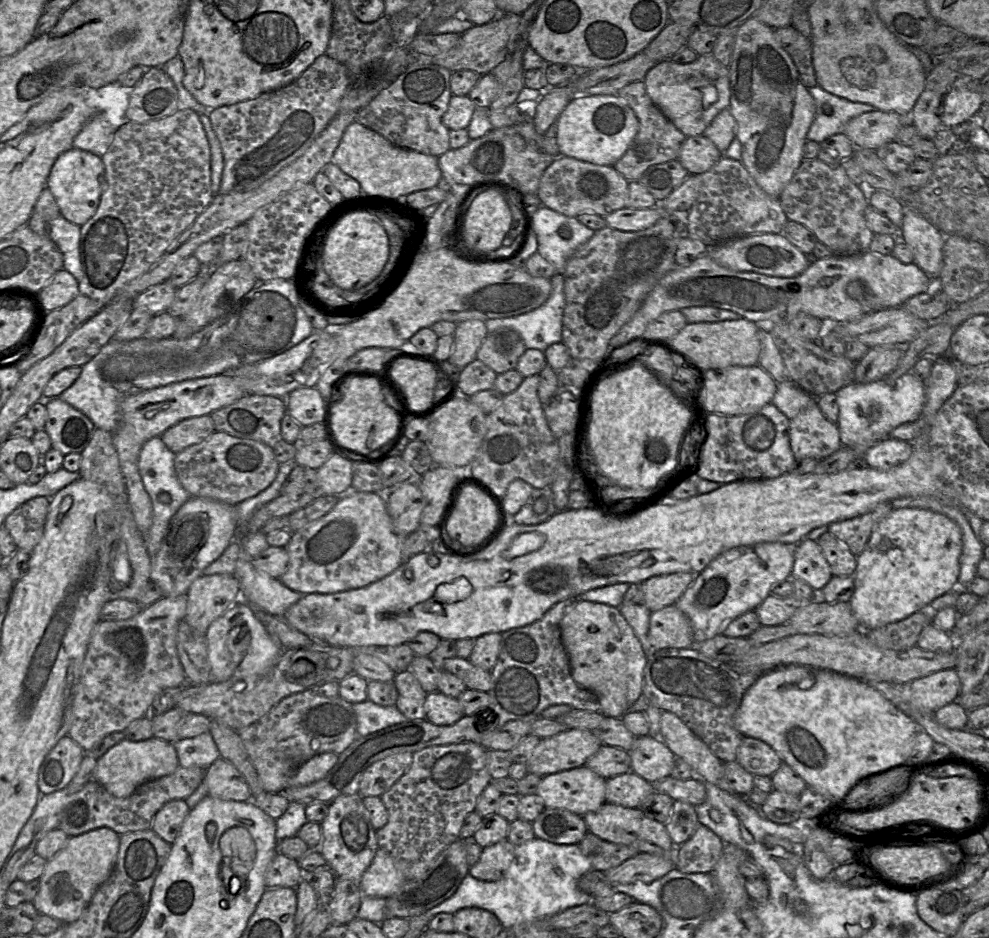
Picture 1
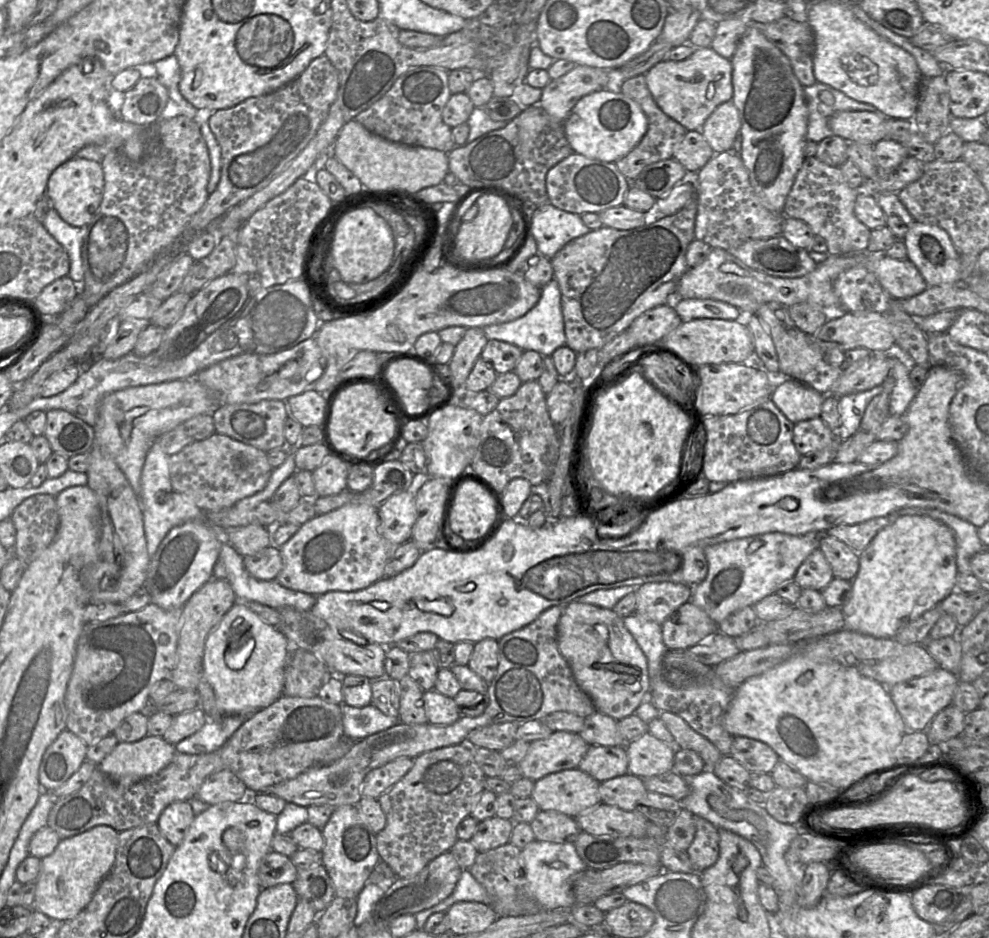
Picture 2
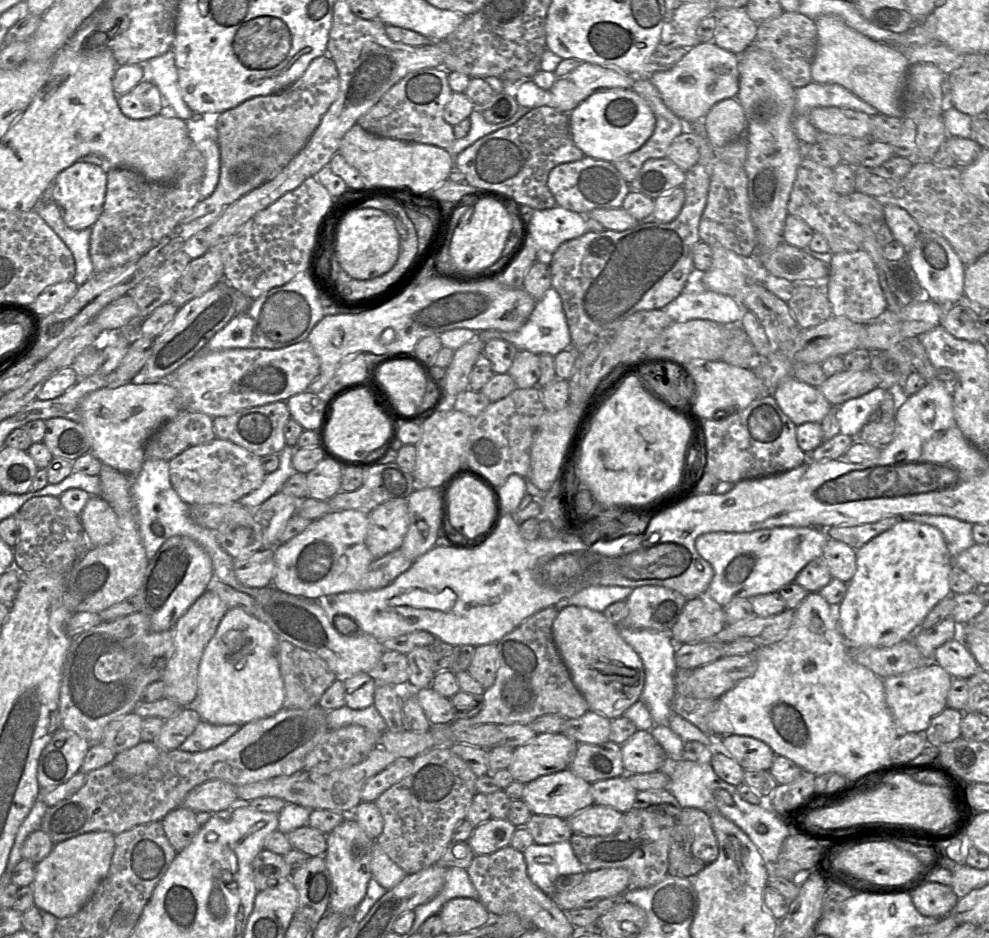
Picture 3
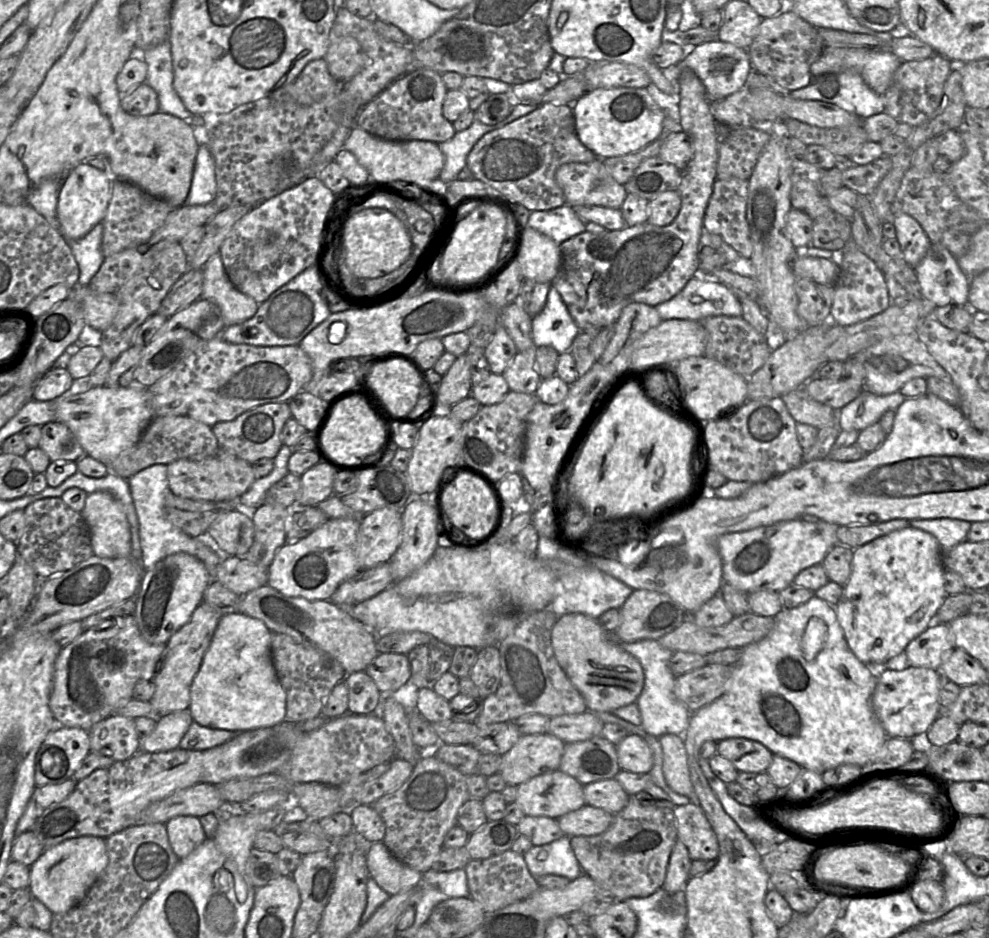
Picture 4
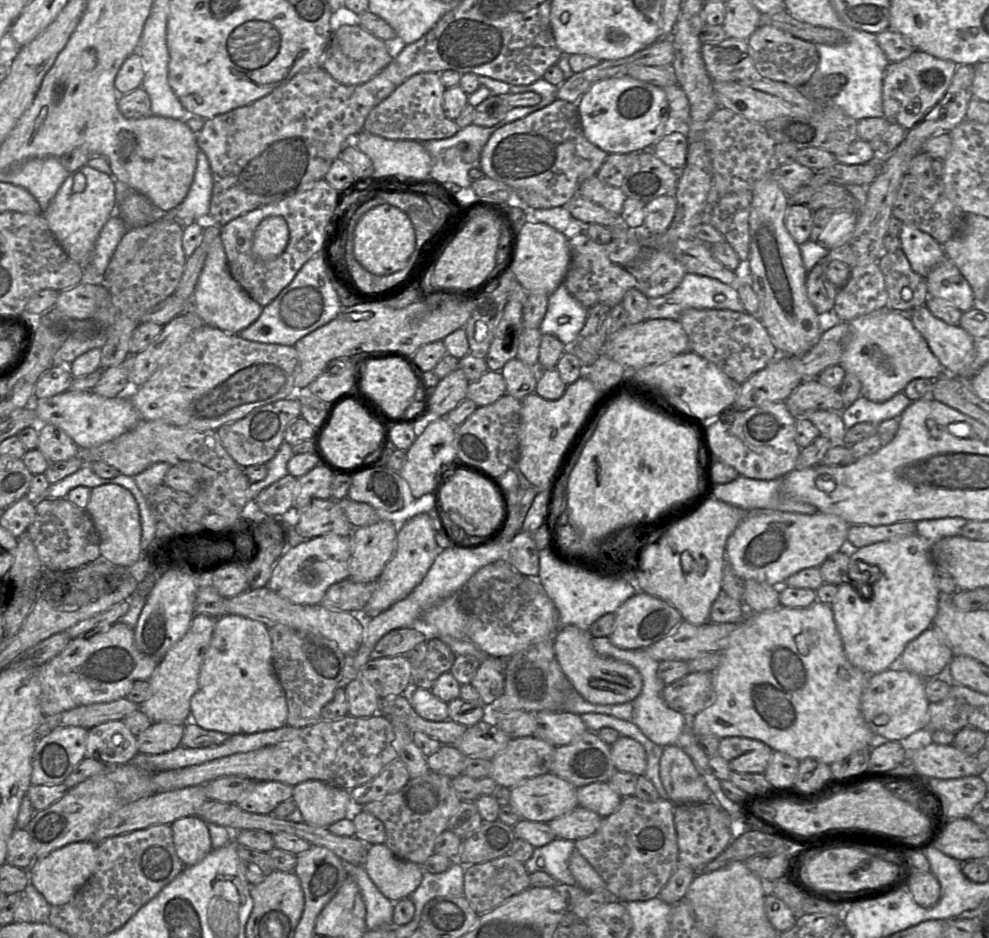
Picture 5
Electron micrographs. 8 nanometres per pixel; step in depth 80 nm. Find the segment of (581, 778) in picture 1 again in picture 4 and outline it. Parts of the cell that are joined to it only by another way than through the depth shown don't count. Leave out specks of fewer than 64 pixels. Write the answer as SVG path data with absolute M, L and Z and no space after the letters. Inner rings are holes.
M555 770L519 784L516 802L526 816L558 819L586 804L583 788L572 776Z

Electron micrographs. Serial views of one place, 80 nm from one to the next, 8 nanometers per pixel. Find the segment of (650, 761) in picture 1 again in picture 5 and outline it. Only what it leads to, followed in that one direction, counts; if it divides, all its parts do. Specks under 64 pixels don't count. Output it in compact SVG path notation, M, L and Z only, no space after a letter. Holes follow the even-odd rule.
M620 736L610 746L610 751L616 771L645 776L647 755L638 741L627 736Z

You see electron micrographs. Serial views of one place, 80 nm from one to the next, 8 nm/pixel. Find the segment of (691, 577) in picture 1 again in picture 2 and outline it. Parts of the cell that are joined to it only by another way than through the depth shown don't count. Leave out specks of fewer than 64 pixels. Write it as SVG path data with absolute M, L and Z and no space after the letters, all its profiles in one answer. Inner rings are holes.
M645 583L635 591L635 613L661 625L682 604L691 600L692 592L693 587L683 583Z

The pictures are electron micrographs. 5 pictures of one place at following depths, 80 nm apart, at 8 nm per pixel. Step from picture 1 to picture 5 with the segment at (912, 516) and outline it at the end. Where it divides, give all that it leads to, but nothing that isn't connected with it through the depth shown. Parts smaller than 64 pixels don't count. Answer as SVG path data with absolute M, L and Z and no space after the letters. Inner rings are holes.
M916 534L892 541L877 542L856 550L850 556L846 581L838 585L838 592L830 606L833 610L834 621L841 636L847 659L853 666L862 670L866 674L880 673L889 669L891 665L897 665L906 645L933 625L934 618L938 612L939 600L942 594L940 593L935 582L934 572L936 566L931 559L929 546L930 544L928 542Z

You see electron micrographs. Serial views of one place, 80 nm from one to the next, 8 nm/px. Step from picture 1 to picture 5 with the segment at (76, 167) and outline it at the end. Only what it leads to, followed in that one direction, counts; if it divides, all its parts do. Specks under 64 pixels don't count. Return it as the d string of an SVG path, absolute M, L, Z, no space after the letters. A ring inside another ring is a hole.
M86 165L77 172L69 174L42 214L58 243L71 259L77 262L81 268L84 268L90 262L101 229L114 215L115 208L116 181L107 174ZM77 173L83 174L86 178L86 187L81 192L73 190L74 178Z

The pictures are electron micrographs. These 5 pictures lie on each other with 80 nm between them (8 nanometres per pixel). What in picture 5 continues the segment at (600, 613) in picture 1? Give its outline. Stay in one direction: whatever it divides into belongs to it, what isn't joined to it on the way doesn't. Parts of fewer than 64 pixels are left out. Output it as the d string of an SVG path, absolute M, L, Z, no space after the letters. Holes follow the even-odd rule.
M569 625L554 636L556 660L571 687L592 704L608 705L632 702L642 690L642 677L632 665L600 656L592 646L588 631Z

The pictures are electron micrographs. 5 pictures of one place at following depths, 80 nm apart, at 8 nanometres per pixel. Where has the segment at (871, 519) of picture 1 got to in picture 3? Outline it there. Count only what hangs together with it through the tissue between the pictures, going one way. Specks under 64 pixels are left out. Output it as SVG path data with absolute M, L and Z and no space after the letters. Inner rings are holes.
M893 516L875 523L830 527L826 529L826 533L829 539L841 541L857 550L901 521L901 517Z

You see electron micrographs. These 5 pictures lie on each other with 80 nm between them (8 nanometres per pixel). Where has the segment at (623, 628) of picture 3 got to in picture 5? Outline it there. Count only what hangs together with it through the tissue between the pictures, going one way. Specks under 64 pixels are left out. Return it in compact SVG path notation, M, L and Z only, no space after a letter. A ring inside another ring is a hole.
M609 637L592 638L594 650L603 657L628 663L635 667L642 677L642 690L631 702L633 705L633 722L642 733L660 747L676 744L679 736L688 728L689 719L685 715L671 709L666 705L662 697L662 691L666 686L658 677L659 662L653 659L645 649L621 649L613 645Z

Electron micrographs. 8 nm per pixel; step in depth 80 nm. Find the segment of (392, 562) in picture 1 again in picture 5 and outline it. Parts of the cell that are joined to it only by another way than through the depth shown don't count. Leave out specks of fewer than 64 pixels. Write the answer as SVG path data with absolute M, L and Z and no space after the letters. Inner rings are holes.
M333 533L311 539L294 540L273 567L267 587L295 604L320 604L328 588L350 575L351 536Z

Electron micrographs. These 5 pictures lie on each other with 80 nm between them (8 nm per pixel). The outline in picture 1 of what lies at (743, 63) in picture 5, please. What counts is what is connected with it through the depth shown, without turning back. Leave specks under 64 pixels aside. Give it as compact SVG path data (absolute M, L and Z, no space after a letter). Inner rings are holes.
M713 54L700 55L694 62L687 64L661 61L646 73L643 82L654 104L686 137L703 135L712 120L730 106L729 67L722 65Z

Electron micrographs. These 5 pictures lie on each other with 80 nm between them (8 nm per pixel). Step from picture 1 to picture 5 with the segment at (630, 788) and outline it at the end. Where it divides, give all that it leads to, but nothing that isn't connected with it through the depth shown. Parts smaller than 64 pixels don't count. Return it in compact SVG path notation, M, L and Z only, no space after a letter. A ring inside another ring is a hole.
M608 781L578 787L576 792L578 806L592 810L602 818L615 812L623 798Z

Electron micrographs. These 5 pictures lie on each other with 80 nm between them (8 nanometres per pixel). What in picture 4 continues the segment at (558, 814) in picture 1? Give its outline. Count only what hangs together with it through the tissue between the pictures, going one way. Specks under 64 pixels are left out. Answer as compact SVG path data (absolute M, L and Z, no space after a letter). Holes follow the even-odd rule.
M524 816L516 828L518 834L526 836L533 846L549 844L564 836L557 820L549 817Z

